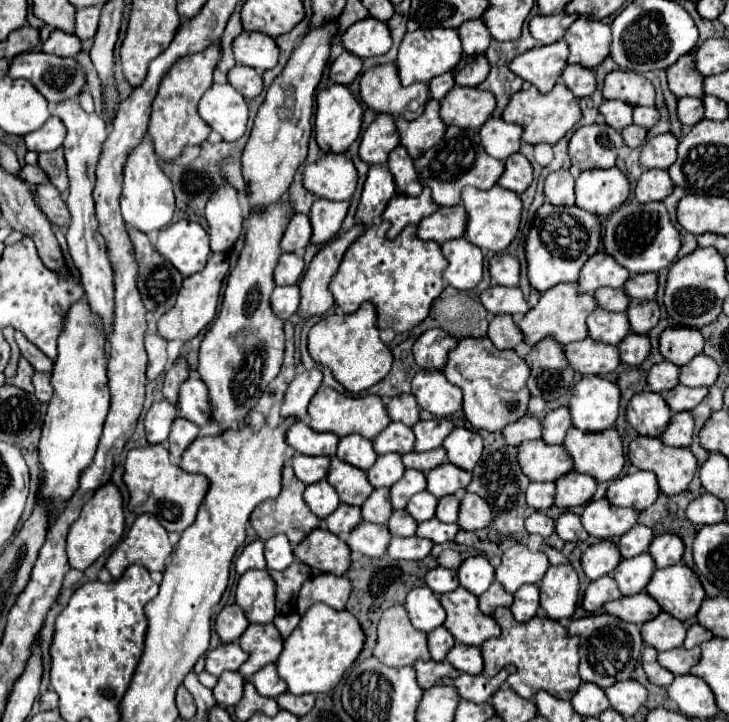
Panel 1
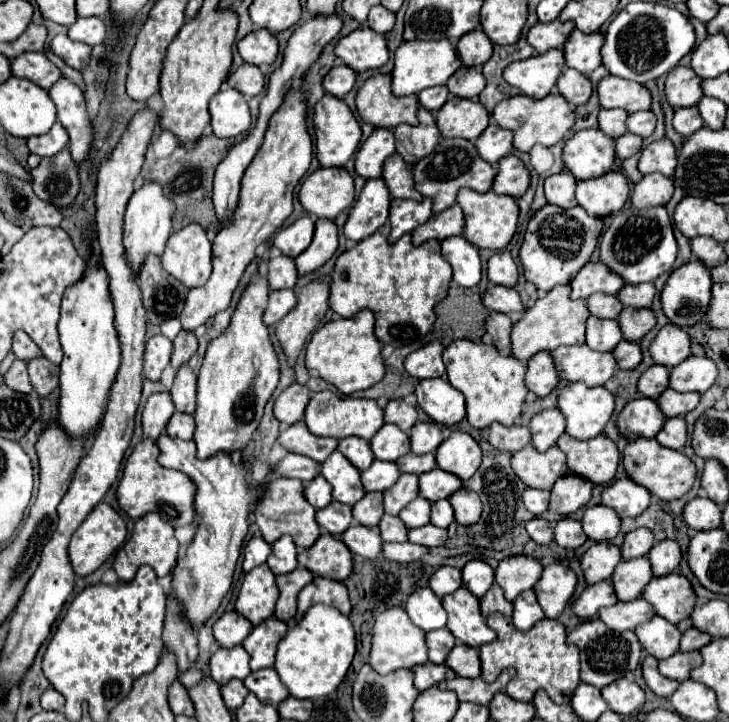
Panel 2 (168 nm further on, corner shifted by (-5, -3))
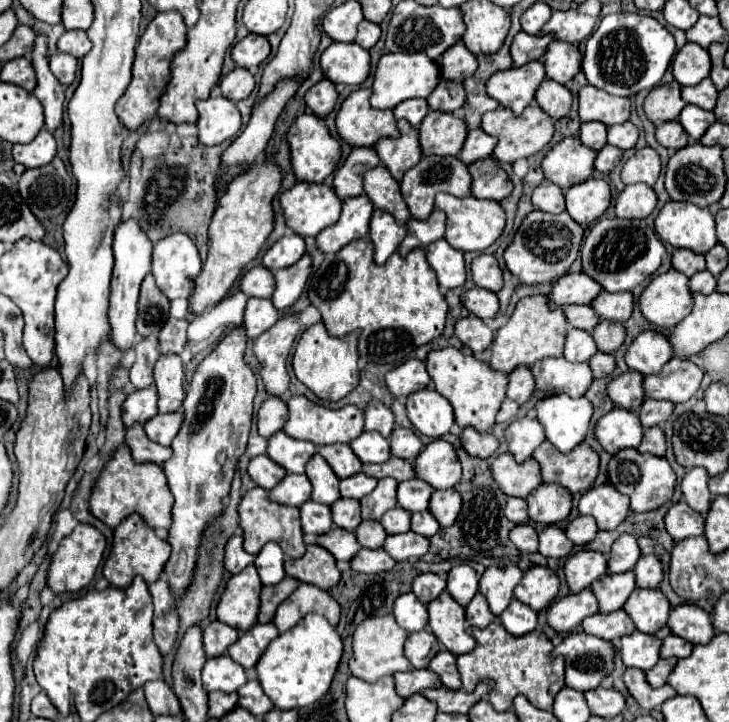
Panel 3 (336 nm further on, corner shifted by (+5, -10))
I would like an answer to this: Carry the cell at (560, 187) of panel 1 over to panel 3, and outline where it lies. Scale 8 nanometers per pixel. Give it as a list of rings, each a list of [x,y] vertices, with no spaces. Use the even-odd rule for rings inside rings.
[[[542,182],[540,186],[534,188],[532,204],[534,204],[534,208],[538,208],[542,212],[550,212],[550,214],[558,214],[558,212],[566,210],[564,192],[562,192],[562,188],[554,186],[552,182]]]

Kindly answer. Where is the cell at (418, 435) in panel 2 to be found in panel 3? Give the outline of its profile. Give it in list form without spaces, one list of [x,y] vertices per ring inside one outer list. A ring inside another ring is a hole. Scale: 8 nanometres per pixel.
[[[400,426],[394,428],[394,432],[390,436],[392,456],[398,456],[398,458],[414,462],[414,458],[422,452],[422,448],[424,448],[424,444],[420,442],[420,438],[416,436],[414,430],[400,428]]]

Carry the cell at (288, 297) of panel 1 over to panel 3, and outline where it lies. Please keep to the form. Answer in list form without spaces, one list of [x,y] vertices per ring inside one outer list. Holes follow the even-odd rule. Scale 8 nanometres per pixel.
[[[250,298],[244,312],[244,326],[248,338],[258,338],[262,332],[266,332],[270,326],[276,324],[280,318],[280,312],[274,310],[274,304],[266,298]]]

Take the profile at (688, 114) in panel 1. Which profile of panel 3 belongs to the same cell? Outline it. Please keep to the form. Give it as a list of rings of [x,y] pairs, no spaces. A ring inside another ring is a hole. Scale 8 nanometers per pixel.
[[[674,120],[674,122],[664,122],[656,128],[656,140],[668,150],[680,150],[688,144],[690,138],[688,138],[686,130],[682,128],[682,124],[678,120]]]

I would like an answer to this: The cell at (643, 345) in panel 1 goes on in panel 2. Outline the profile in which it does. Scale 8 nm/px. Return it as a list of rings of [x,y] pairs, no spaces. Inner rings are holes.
[[[620,341],[614,351],[612,351],[616,365],[620,369],[634,369],[640,361],[642,361],[642,351],[638,343],[628,343],[628,341]]]

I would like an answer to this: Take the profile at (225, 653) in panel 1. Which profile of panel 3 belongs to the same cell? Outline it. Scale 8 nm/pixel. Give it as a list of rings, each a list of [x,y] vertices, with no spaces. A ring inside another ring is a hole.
[[[228,654],[208,658],[202,668],[202,682],[206,692],[236,692],[246,680],[248,678],[244,668],[238,662],[234,662]]]

